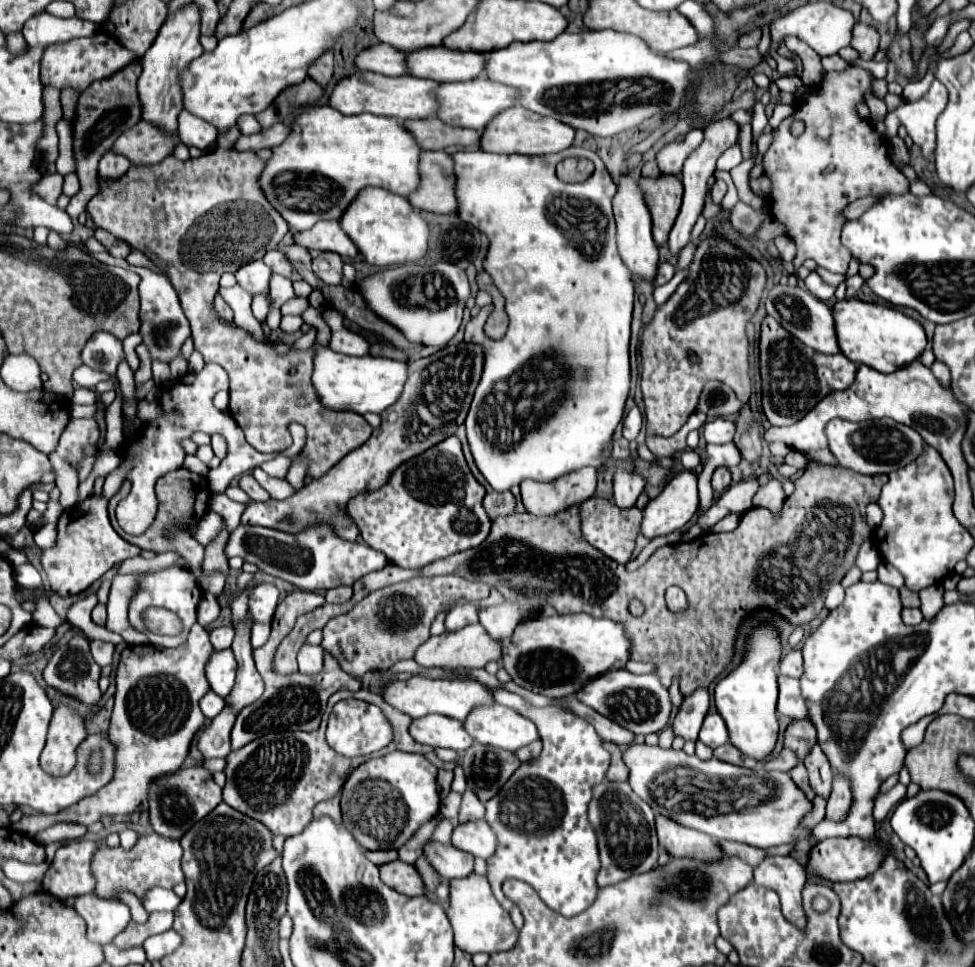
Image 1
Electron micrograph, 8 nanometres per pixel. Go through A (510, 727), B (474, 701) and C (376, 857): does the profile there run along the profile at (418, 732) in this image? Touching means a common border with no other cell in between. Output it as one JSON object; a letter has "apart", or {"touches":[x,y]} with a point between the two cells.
{"A":{"touches":[469,732]},"B":{"touches":[440,714]},"C":"apart"}

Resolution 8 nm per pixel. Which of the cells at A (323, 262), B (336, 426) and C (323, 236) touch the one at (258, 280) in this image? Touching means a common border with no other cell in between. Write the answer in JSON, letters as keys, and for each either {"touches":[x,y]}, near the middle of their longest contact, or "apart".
{"A":"apart","B":{"touches":[248,262]},"C":"apart"}

